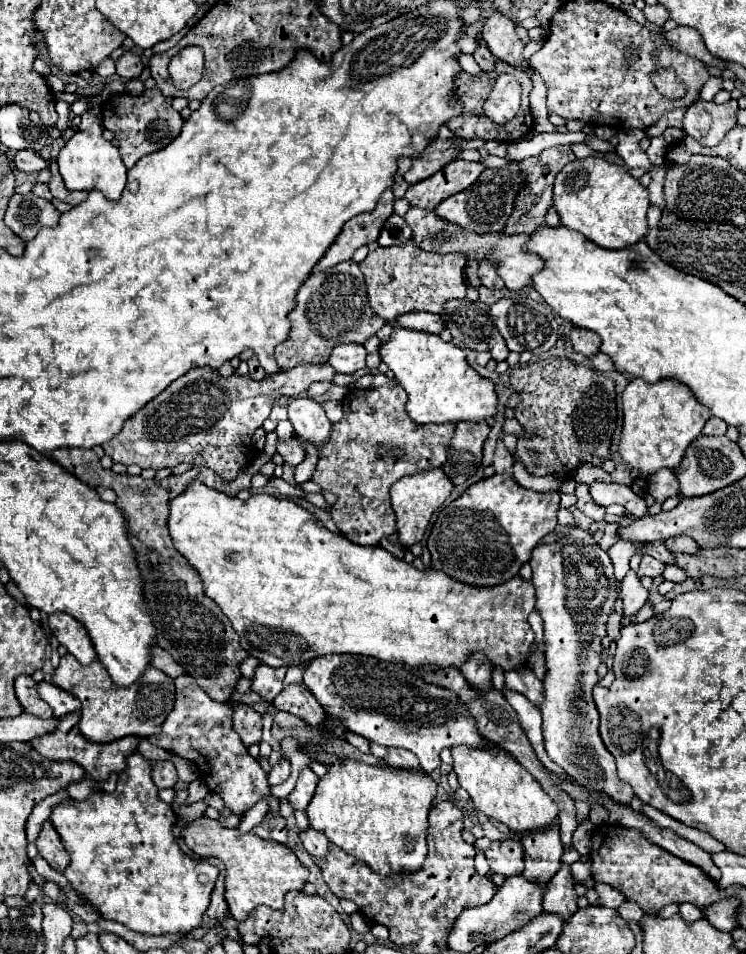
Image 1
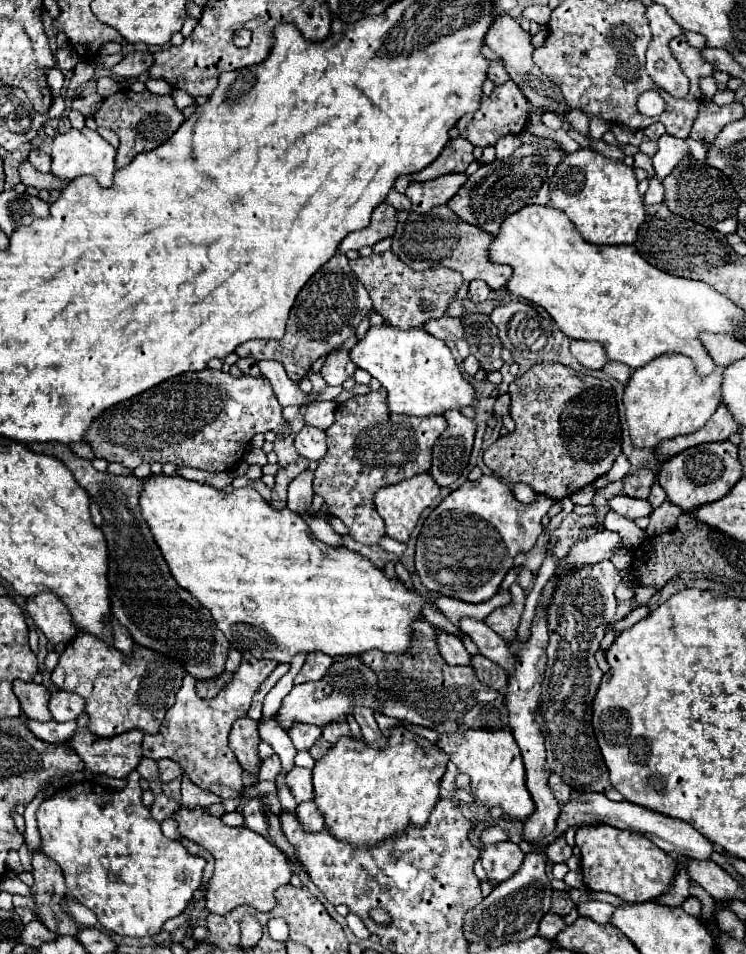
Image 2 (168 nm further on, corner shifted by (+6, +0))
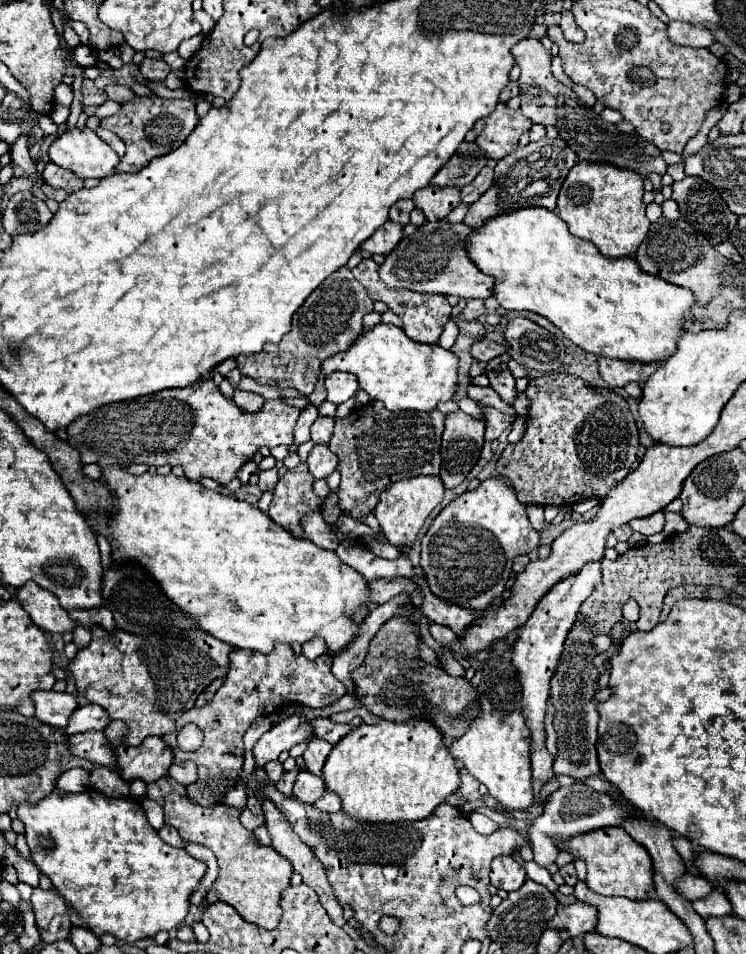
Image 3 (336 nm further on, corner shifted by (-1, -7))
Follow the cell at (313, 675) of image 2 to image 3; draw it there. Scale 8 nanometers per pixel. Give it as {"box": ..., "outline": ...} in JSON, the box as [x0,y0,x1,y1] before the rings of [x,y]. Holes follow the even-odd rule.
{"box":[162,644,346,806],"outline":[[[278,644],[270,654],[250,652],[250,650],[234,650],[230,654],[230,672],[216,692],[216,696],[202,708],[192,708],[184,712],[176,720],[176,728],[180,730],[184,724],[192,722],[204,732],[204,744],[196,752],[182,752],[176,744],[176,734],[166,734],[162,740],[172,748],[174,762],[192,760],[198,766],[198,780],[186,788],[188,798],[200,806],[214,806],[222,796],[214,794],[208,788],[210,778],[236,780],[242,774],[244,766],[244,744],[242,736],[250,728],[250,724],[262,716],[276,712],[282,704],[304,704],[310,708],[324,708],[336,702],[346,690],[344,684],[334,680],[330,672],[330,654],[322,654],[314,662],[304,656],[296,656],[290,646]]]}

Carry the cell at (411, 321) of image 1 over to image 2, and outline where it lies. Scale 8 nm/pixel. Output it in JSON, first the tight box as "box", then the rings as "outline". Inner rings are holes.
{"box":[425,317,465,343],"outline":[[[453,317],[431,319],[431,321],[425,325],[425,331],[431,333],[433,337],[445,341],[445,343],[457,341],[457,339],[465,339],[463,321],[461,321],[461,319],[453,319]]]}

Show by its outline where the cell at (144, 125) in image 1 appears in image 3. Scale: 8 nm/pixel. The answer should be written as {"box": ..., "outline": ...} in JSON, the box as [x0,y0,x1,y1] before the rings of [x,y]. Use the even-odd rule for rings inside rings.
{"box":[100,94,198,172],"outline":[[[154,94],[126,102],[120,112],[100,122],[102,128],[118,134],[126,144],[126,154],[120,158],[116,172],[140,172],[152,158],[176,150],[198,124],[192,100],[164,100]]]}

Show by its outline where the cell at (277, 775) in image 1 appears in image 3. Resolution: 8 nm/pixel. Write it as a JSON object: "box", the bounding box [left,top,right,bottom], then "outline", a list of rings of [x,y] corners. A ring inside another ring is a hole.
{"box":[264,760,284,784],"outline":[[[278,760],[268,762],[264,768],[266,768],[266,774],[268,774],[270,782],[274,782],[274,784],[276,784],[276,782],[282,778],[282,774],[284,774],[284,768],[282,768],[282,764],[280,764]]]}

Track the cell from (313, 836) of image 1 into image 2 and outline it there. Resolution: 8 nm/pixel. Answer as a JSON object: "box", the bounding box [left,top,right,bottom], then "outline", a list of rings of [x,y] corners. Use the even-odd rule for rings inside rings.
{"box":[297,801,325,833],"outline":[[[307,801],[307,803],[301,803],[301,805],[297,807],[297,817],[299,817],[301,825],[303,825],[305,829],[311,829],[313,833],[325,827],[325,821],[323,821],[323,813],[317,809],[315,801]]]}

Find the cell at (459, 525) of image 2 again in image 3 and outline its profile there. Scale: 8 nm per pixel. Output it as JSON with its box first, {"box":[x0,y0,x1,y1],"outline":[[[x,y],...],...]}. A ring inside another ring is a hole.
{"box":[420,478,540,612],"outline":[[[490,478],[476,490],[454,498],[434,518],[422,538],[420,566],[434,596],[480,612],[504,592],[512,572],[512,560],[538,546],[540,534],[532,528],[526,506],[516,500],[514,490],[502,478]]]}

